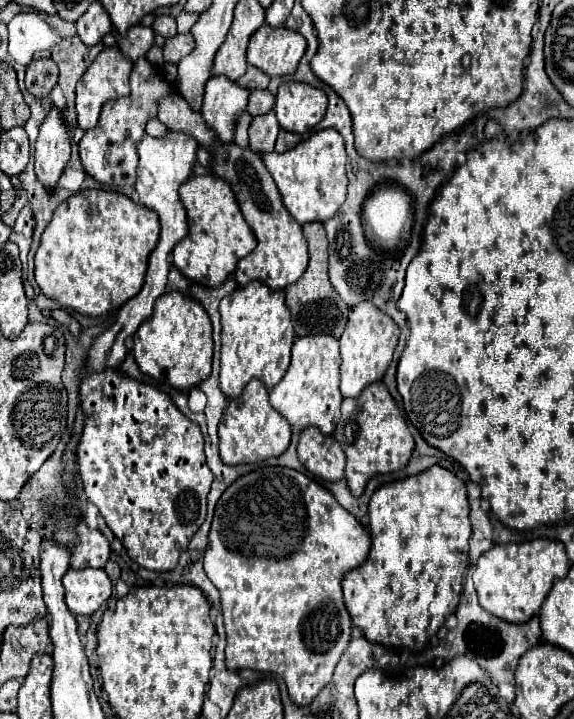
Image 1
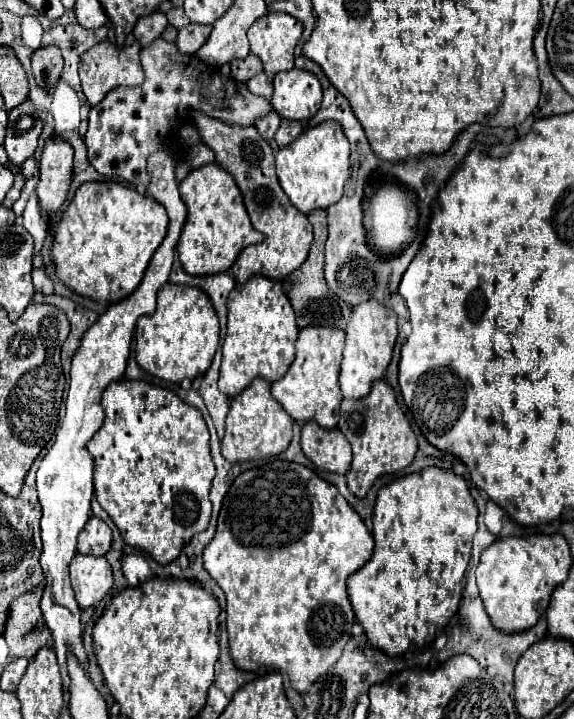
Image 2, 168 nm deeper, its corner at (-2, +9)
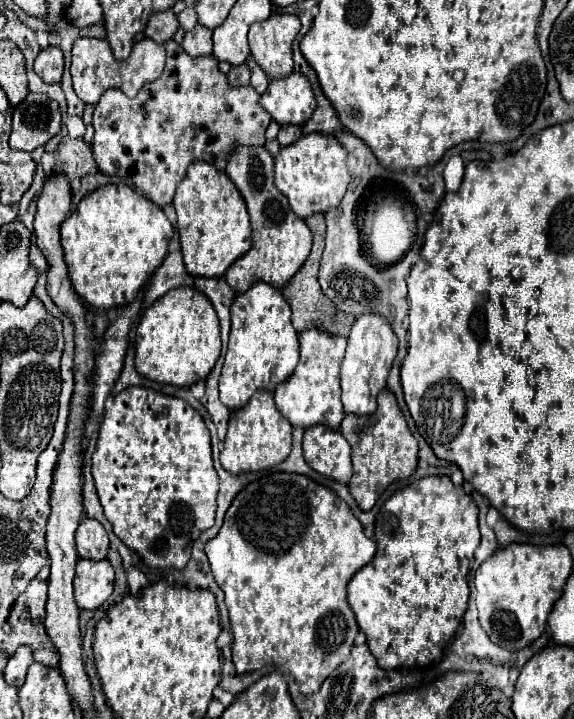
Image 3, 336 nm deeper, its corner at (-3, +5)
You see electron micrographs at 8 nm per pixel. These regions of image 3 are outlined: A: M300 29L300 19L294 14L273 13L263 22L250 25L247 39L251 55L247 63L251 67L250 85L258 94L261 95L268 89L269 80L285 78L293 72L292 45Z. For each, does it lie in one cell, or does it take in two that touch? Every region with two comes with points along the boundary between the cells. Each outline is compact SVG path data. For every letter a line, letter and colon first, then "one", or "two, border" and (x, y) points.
A: two, border (250, 58), (259, 68), (269, 79)

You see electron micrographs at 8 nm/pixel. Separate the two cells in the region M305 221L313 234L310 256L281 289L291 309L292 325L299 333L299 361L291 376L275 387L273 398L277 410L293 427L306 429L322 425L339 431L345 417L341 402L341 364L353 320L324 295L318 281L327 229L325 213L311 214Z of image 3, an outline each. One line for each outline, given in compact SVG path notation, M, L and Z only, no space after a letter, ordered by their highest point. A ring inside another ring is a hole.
M314 213L305 218L306 224L313 234L313 246L310 256L300 267L300 270L292 276L292 279L281 289L284 299L287 300L291 309L291 319L294 329L297 333L304 332L308 329L318 328L325 332L330 332L337 336L347 338L353 320L345 315L344 311L337 308L332 300L329 300L324 292L321 291L318 275L320 271L321 257L325 248L325 233L327 229L325 213Z
M318 328L299 333L299 361L288 379L275 387L275 407L293 427L328 426L339 431L345 417L341 402L341 364L347 347L347 338Z

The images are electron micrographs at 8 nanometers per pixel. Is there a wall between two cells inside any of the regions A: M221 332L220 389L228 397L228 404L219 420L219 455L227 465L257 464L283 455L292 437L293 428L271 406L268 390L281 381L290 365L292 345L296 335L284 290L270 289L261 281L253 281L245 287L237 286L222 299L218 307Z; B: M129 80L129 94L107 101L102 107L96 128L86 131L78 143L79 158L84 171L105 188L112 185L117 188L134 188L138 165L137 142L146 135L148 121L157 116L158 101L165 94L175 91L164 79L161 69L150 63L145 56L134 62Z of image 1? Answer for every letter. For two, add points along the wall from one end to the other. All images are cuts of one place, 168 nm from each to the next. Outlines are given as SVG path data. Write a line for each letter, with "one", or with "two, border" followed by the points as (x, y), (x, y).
A: two, border (268, 389), (256, 378), (253, 378), (237, 396), (229, 399)
B: one

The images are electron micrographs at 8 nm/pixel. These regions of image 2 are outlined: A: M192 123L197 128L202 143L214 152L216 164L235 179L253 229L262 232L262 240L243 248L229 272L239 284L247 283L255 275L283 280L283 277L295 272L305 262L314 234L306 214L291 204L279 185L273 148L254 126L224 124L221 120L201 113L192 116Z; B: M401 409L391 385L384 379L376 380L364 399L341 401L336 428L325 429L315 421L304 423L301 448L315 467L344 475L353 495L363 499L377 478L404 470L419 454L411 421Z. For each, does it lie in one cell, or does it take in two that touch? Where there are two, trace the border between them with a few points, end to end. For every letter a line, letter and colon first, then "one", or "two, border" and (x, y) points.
A: one
B: two, border (336, 426), (351, 448), (350, 466), (347, 472), (343, 474)

